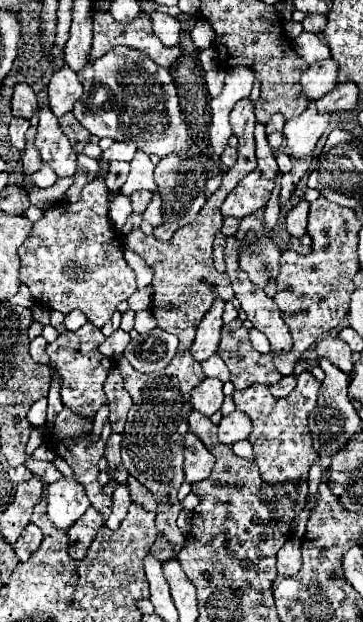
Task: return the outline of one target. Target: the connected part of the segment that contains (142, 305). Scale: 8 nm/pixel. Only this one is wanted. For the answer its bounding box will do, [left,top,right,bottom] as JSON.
[128,287,152,311]

